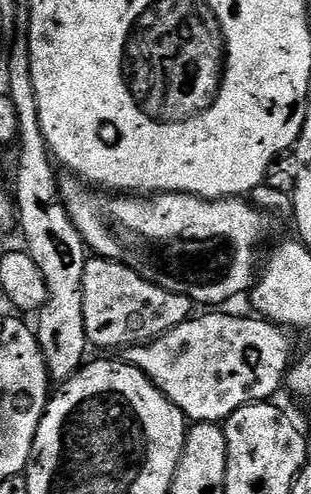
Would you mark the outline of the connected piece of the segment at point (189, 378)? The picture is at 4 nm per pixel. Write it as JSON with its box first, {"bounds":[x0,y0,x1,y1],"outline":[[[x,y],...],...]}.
{"bounds":[122,312,293,424],"outline":[[[203,312],[203,315],[192,316],[187,321],[177,324],[177,328],[173,328],[169,332],[165,332],[159,338],[153,339],[151,342],[145,342],[142,346],[129,346],[122,351],[122,361],[128,362],[131,366],[136,366],[138,370],[148,380],[155,385],[161,393],[166,396],[173,404],[177,404],[177,408],[181,408],[181,412],[192,423],[198,424],[201,422],[214,422],[216,424],[222,423],[233,412],[237,412],[237,408],[242,406],[250,406],[252,402],[265,402],[274,399],[274,394],[278,392],[279,386],[284,385],[287,377],[289,367],[293,362],[293,354],[291,358],[291,342],[286,338],[284,327],[267,321],[266,318],[258,316],[250,316],[251,318],[234,318],[231,314],[219,314],[223,312]]]}

